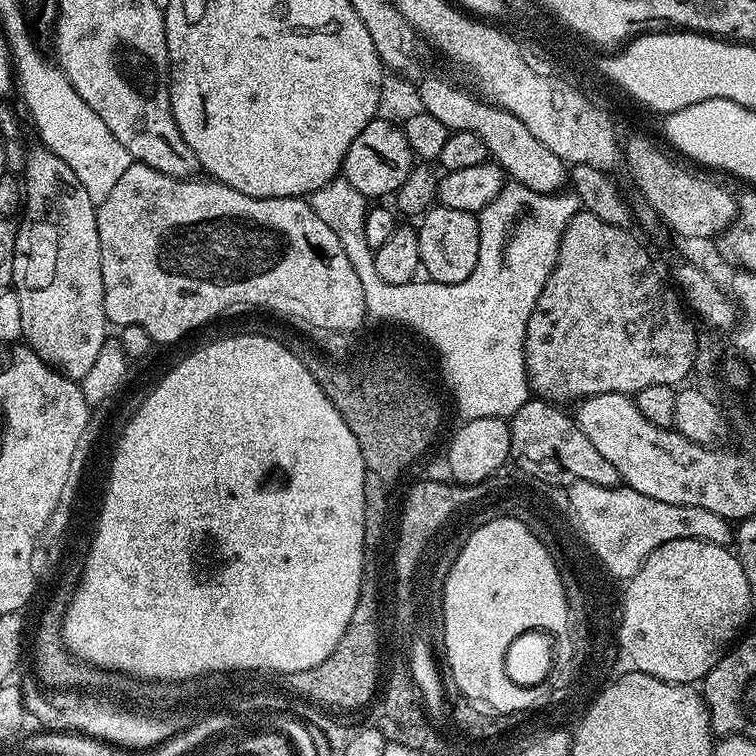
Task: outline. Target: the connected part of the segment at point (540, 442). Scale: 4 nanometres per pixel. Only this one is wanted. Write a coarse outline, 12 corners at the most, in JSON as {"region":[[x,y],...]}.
{"region":[[529,398],[508,429],[515,467],[547,480],[620,472],[563,407]]}

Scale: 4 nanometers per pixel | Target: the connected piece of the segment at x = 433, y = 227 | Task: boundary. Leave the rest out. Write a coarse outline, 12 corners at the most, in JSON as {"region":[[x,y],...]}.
{"region":[[433,206],[418,224],[429,281],[457,284],[474,270],[480,222]]}

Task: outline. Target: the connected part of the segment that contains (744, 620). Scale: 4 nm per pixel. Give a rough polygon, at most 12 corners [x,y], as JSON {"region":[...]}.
{"region":[[675,539],[625,585],[637,671],[696,684],[749,625],[725,545]]}

